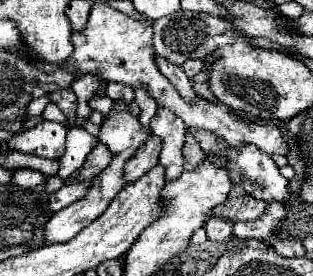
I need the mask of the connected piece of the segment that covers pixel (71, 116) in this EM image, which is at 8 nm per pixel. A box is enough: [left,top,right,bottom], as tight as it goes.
[50,90,76,126]

